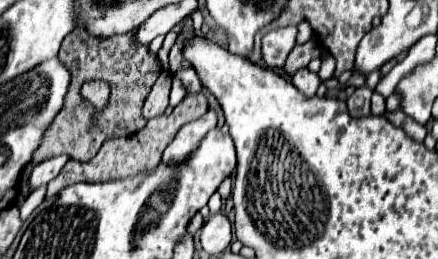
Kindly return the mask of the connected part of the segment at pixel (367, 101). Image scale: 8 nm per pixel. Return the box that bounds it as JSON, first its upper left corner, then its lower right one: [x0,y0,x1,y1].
[347,87,373,117]

